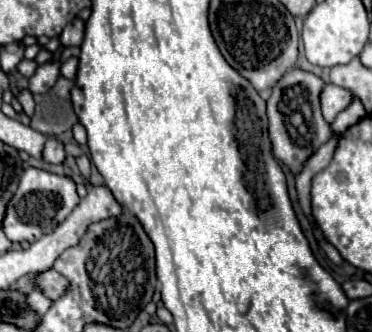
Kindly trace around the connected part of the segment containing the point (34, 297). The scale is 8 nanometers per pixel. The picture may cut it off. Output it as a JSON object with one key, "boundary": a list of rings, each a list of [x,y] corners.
{"boundary":[[[32,290],[30,294],[26,294],[26,304],[28,304],[38,316],[42,316],[42,314],[48,310],[48,306],[52,304],[52,300],[50,300],[50,298],[44,298],[44,294],[40,294],[38,290]]]}

